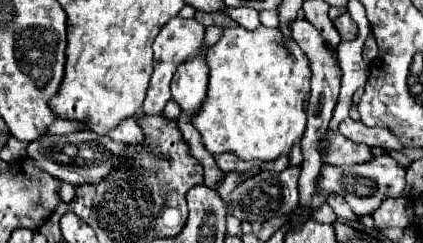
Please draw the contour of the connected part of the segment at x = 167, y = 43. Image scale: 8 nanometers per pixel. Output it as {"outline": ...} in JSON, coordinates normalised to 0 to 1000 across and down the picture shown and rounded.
{"outline":[[[411,70],[378,119],[364,169],[364,300],[355,325],[340,440],[336,440],[340,473],[374,473],[388,449],[392,416],[402,407],[402,333],[407,333],[416,276],[426,267],[426,251],[468,226],[468,202],[478,193],[478,160],[482,160],[482,103],[473,103],[463,78]]]}

